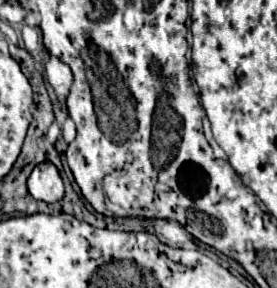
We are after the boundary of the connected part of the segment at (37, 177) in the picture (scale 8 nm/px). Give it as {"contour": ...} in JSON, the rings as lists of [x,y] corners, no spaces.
{"contour":[[[52,162],[38,164],[28,178],[28,192],[42,202],[58,202],[64,196],[64,182]]]}

